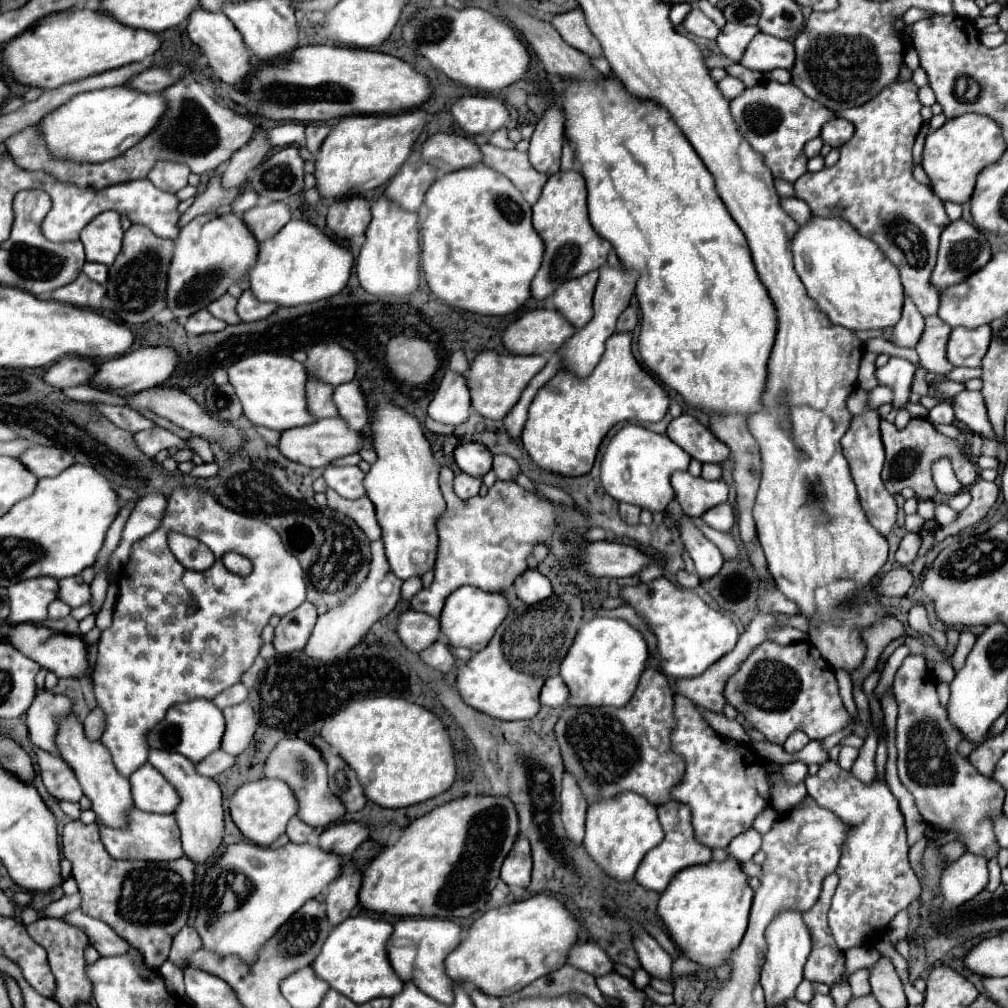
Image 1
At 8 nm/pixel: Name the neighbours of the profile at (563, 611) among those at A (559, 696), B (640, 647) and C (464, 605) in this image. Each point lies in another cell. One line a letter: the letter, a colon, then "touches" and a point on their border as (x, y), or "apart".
A: touches (542, 686)
B: touches (569, 647)
C: touches (493, 633)

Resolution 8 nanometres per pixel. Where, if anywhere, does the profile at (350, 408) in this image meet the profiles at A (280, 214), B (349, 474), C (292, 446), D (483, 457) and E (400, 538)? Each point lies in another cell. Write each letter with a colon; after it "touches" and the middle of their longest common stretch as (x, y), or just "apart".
A: apart
B: apart
C: touches (345, 421)
D: apart
E: touches (370, 416)

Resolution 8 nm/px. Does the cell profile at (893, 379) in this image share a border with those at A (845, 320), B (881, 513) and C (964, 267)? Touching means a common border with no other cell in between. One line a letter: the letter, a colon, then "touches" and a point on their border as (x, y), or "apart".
A: apart
B: touches (890, 389)
C: apart

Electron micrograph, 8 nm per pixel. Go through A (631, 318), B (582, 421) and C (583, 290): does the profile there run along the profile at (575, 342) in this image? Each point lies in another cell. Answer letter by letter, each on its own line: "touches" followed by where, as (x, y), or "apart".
A: touches (618, 316)
B: touches (594, 366)
C: touches (592, 302)

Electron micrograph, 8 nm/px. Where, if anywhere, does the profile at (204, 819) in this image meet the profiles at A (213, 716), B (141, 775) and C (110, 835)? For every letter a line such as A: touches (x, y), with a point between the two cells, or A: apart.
A: touches (174, 752)
B: touches (169, 782)
C: touches (179, 834)

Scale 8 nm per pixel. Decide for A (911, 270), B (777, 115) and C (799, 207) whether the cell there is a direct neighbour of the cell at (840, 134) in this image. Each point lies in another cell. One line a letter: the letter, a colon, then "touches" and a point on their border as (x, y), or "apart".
A: touches (851, 124)
B: touches (824, 124)
C: apart

